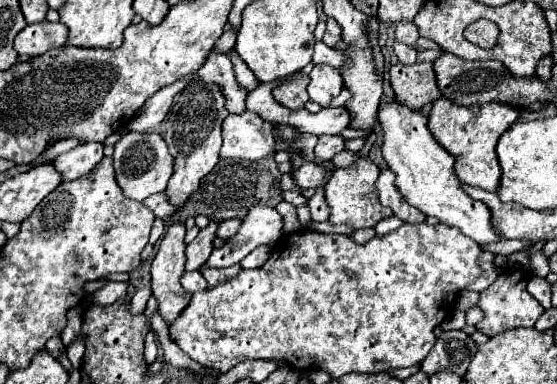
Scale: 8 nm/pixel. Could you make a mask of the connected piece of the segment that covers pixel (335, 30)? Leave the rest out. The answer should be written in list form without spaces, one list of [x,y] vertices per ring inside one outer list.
[[[327,20],[327,32],[323,36],[323,42],[327,46],[335,46],[337,42],[341,42],[341,26],[335,22],[335,20]]]

